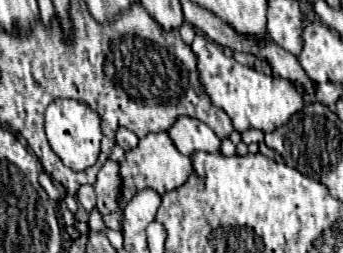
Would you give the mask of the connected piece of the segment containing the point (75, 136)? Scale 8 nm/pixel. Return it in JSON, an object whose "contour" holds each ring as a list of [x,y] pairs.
{"contour":[[[53,100],[45,110],[45,132],[51,148],[65,166],[77,172],[93,166],[101,154],[101,118],[95,110],[79,100]]]}

